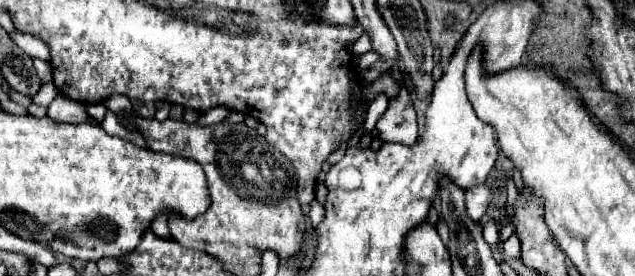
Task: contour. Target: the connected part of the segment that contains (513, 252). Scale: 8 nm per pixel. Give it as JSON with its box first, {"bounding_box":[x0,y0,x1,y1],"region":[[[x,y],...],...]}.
{"bounding_box":[502,235,520,259],"region":[[[512,235],[504,245],[502,245],[502,251],[506,257],[512,257],[512,259],[518,259],[520,257],[520,241],[516,235]]]}

